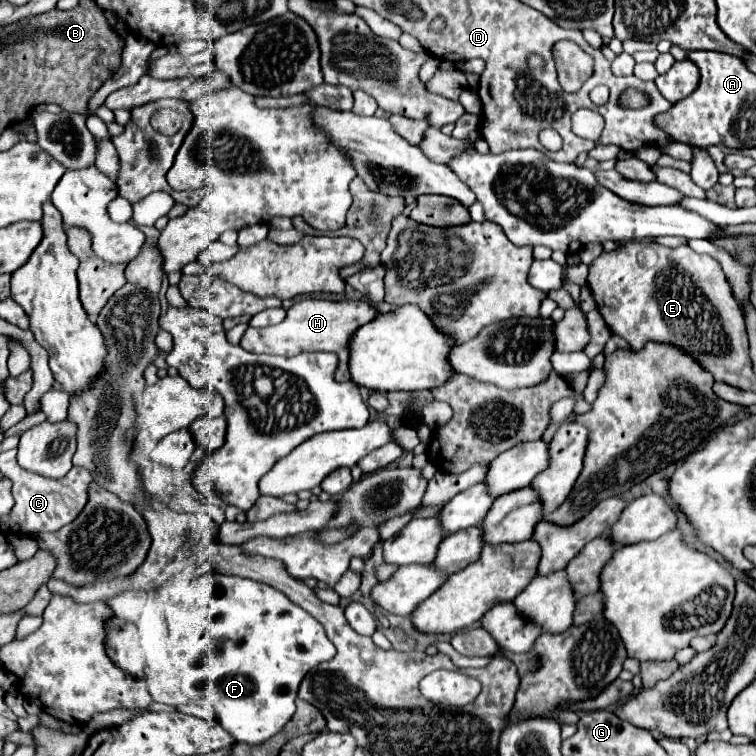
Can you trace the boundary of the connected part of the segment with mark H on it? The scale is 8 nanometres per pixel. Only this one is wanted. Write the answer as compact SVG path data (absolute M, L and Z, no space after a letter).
M302 300L296 302L286 318L276 326L266 328L248 328L242 336L240 346L254 354L278 354L278 356L298 356L302 352L334 352L338 356L338 368L334 372L334 378L338 382L350 380L348 366L344 366L344 358L348 358L346 342L350 334L372 320L376 316L376 308L372 308L368 302L354 302L354 300L342 300L342 302L330 302L330 300Z

